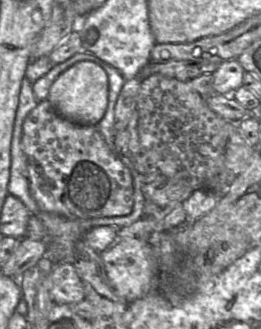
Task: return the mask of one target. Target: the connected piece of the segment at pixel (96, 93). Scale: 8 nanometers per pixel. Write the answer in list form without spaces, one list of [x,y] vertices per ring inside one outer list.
[[[79,61],[54,80],[47,99],[64,118],[74,123],[95,126],[103,118],[108,104],[107,74],[94,62]]]

